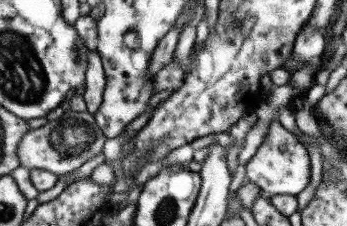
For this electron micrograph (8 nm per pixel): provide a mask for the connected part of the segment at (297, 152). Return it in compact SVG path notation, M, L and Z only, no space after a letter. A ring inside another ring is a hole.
M270 120L260 146L244 164L244 168L245 179L258 185L261 192L267 196L296 196L308 185L310 177L310 162L306 148L296 141L296 136L282 128L278 120Z

